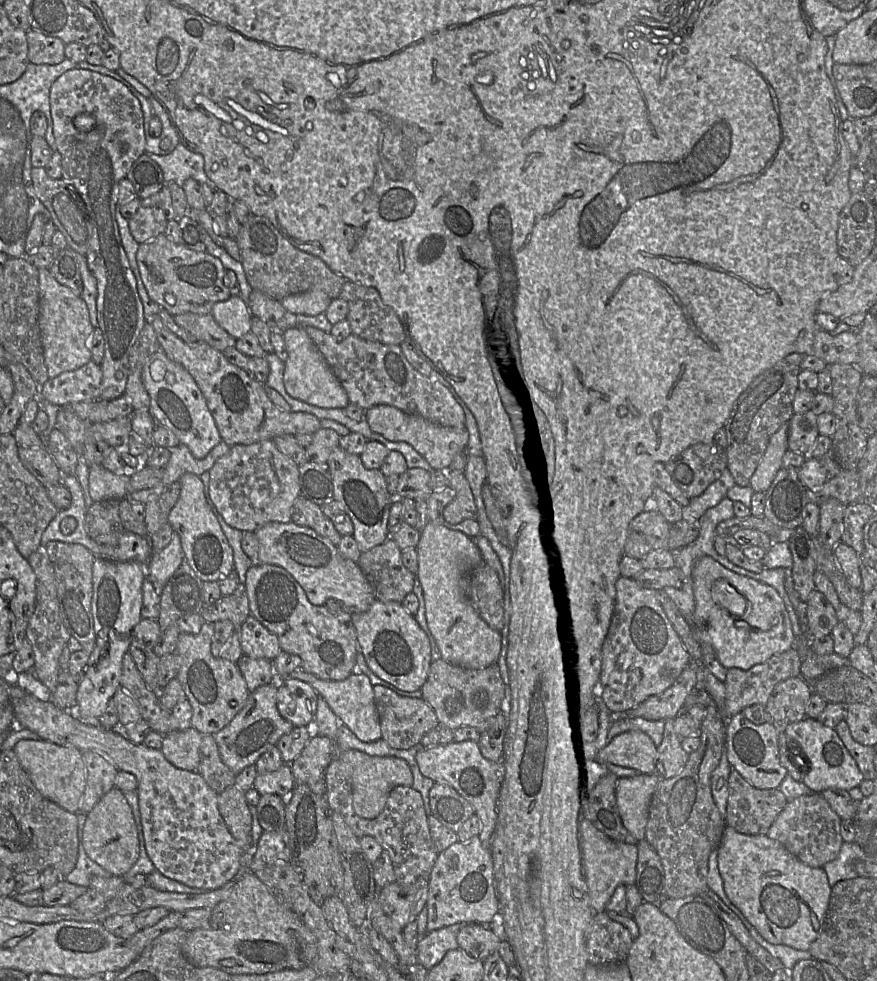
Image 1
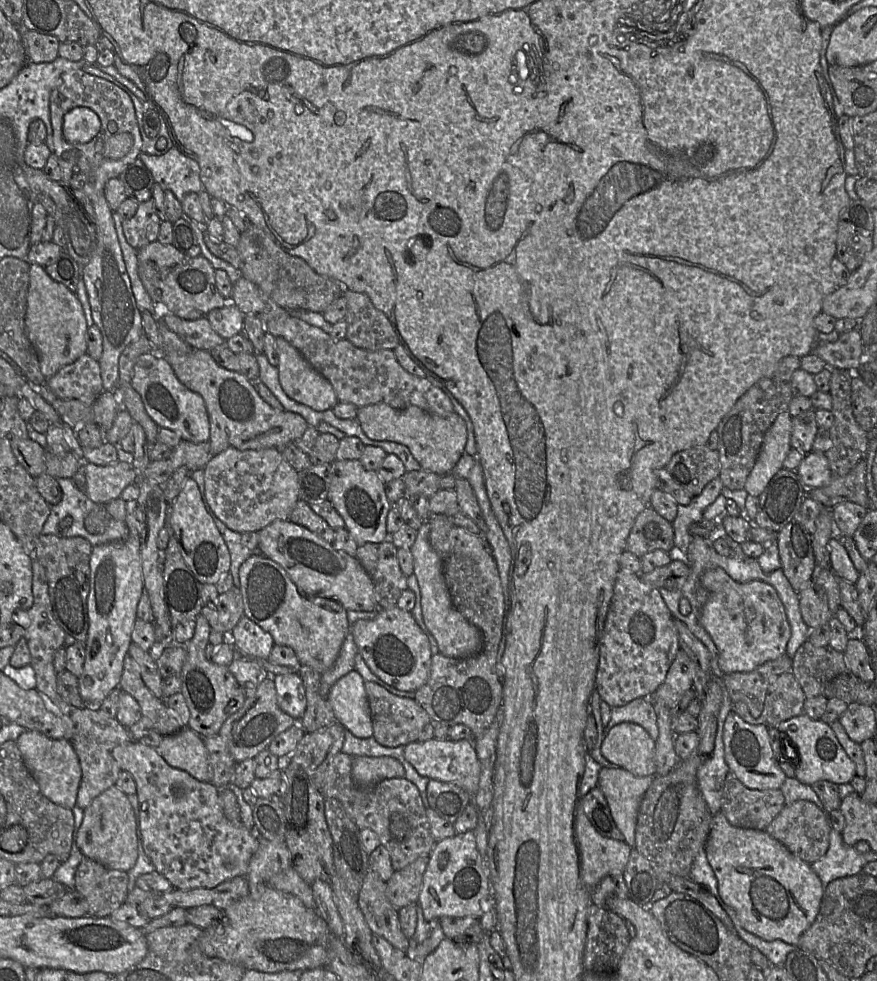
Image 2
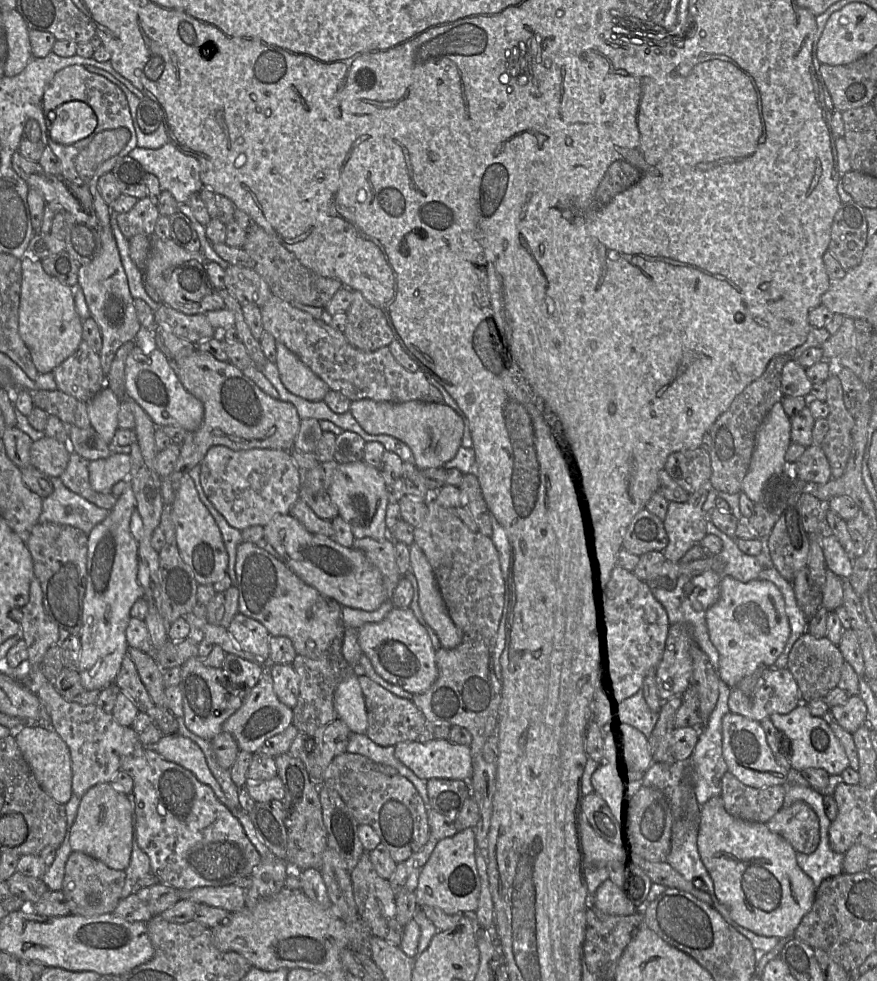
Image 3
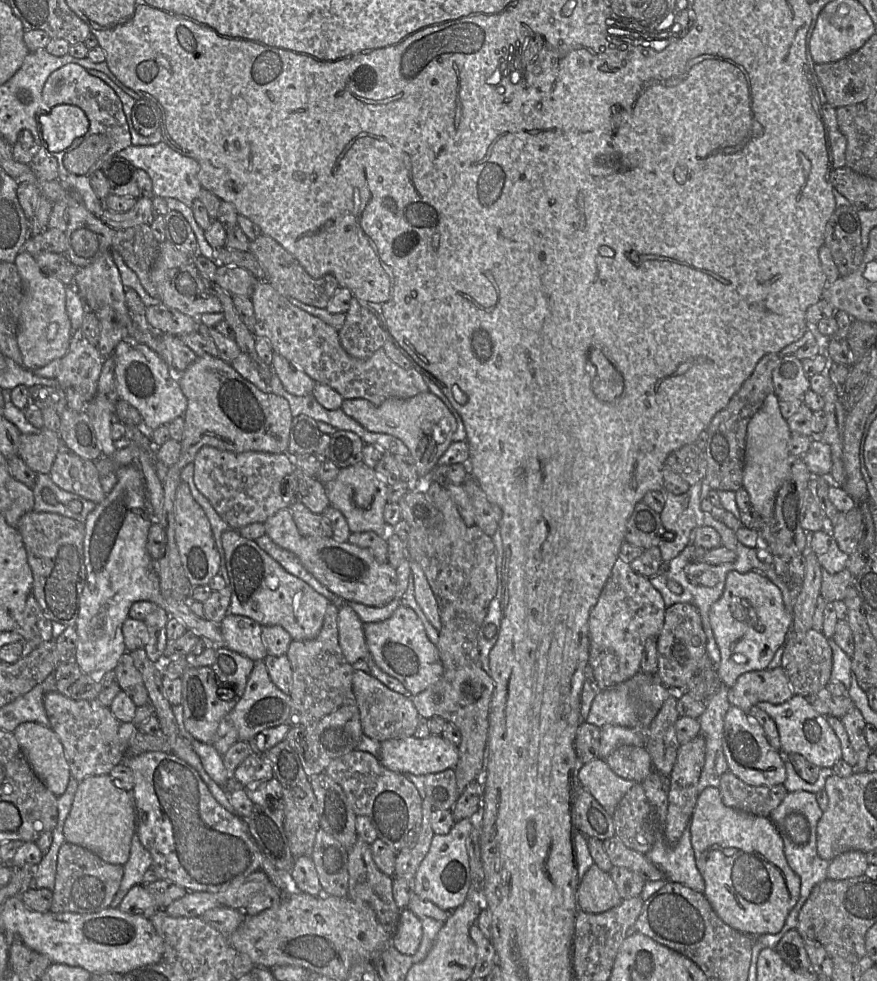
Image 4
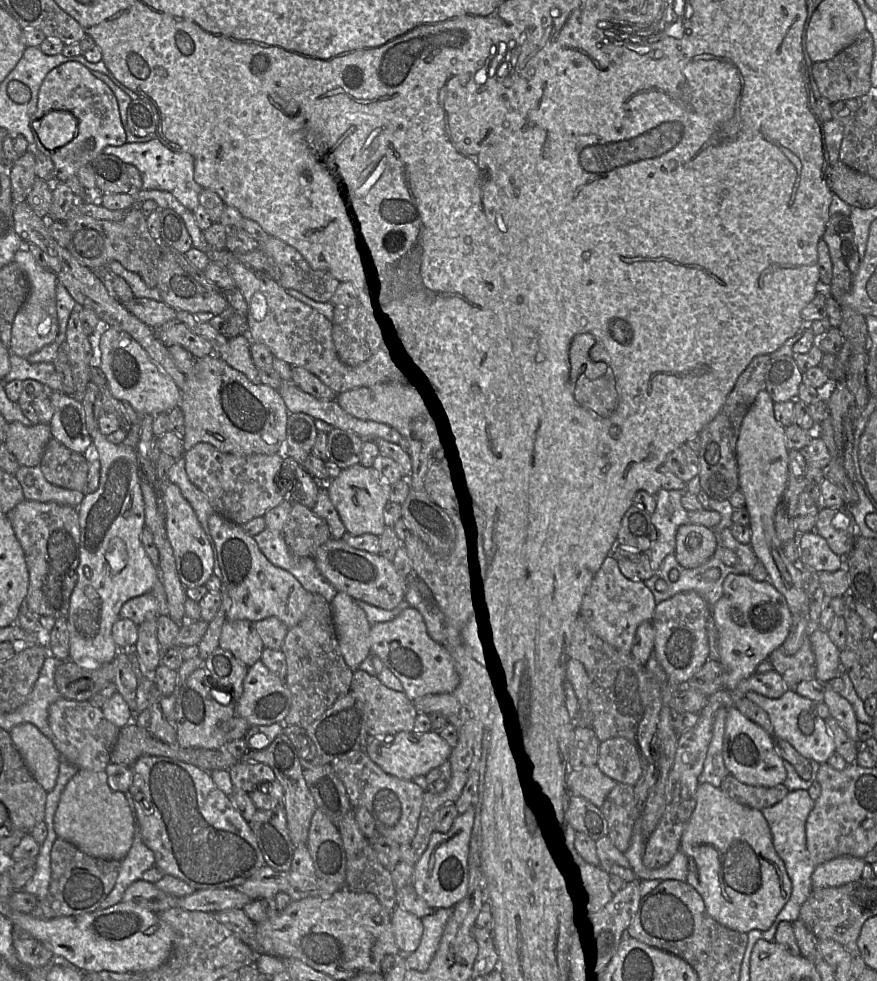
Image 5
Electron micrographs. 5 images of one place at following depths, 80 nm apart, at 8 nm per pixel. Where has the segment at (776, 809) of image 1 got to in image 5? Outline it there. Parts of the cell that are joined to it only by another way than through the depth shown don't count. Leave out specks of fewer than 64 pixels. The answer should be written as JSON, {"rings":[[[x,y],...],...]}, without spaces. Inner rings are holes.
{"rings":[[[731,774],[723,779],[719,788],[734,801],[760,811],[777,804],[789,792],[784,784],[775,787],[750,786]]]}

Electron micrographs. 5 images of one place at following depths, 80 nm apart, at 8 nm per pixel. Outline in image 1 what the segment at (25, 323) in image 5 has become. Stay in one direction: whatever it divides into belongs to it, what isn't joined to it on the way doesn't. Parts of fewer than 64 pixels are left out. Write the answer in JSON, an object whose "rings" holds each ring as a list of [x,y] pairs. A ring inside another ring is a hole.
{"rings":[[[48,269],[39,270],[39,327],[45,364],[50,378],[76,370],[92,360],[90,339],[94,330],[86,302],[60,284]]]}

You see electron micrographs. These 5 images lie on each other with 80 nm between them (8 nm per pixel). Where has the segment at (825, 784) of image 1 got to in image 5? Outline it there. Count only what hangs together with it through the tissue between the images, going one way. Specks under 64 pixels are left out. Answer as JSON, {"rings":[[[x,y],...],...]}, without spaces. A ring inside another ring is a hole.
{"rings":[[[787,690],[777,699],[770,699],[755,692],[748,692],[745,697],[766,711],[774,727],[774,734],[787,741],[801,756],[824,764],[835,752],[833,737],[825,720],[818,715],[816,703],[812,700],[792,690]]]}

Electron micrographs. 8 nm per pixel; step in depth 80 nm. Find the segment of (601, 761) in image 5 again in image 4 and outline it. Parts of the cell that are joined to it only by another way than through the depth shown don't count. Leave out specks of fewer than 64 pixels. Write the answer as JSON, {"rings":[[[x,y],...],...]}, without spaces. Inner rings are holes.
{"rings":[[[633,745],[618,747],[605,761],[616,775],[636,783],[642,783],[654,769],[646,748]]]}

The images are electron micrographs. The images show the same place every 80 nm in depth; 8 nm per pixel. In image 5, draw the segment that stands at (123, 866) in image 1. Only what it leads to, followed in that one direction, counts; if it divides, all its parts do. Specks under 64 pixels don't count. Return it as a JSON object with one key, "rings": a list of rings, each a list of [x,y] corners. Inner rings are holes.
{"rings":[[[78,770],[61,793],[54,830],[88,856],[121,861],[133,843],[134,821],[125,793],[110,787],[106,771]]]}

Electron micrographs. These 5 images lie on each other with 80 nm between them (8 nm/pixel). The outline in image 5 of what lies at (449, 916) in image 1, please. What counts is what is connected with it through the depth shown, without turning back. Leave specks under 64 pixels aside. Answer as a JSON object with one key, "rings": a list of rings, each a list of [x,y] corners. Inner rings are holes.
{"rings":[[[471,807],[465,813],[458,814],[448,832],[433,832],[425,852],[414,865],[412,886],[416,893],[434,910],[441,908],[452,909],[467,894],[469,885],[468,857],[475,814],[476,810]]]}

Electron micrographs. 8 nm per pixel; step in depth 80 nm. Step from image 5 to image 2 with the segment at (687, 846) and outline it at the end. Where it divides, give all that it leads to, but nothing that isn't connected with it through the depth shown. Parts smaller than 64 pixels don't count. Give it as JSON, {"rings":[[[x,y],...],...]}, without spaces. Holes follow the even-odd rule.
{"rings":[[[721,811],[712,817],[704,851],[716,876],[719,895],[734,909],[741,926],[763,940],[781,940],[797,947],[800,936],[815,921],[824,893],[824,885],[810,864],[791,853],[766,831],[731,825]]]}

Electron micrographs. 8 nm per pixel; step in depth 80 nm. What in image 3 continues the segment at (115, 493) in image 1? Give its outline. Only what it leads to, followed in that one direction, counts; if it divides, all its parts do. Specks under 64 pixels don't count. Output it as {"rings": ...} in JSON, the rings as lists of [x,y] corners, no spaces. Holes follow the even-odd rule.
{"rings":[[[113,451],[107,458],[90,461],[88,470],[92,488],[100,493],[111,493],[117,482],[129,479],[131,457]]]}

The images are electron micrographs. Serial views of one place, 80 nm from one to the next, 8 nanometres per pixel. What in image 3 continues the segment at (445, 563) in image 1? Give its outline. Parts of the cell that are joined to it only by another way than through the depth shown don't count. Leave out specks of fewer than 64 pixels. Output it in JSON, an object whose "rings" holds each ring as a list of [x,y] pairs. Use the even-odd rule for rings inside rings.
{"rings":[[[415,542],[409,546],[409,549],[410,571],[415,575],[418,583],[418,602],[423,617],[436,633],[441,647],[453,649],[461,643],[462,631],[449,616],[426,555]]]}

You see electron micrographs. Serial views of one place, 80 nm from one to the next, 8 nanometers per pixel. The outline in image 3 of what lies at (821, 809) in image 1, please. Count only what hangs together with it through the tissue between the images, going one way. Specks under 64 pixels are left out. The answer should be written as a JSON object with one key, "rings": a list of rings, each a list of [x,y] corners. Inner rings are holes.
{"rings":[[[799,801],[781,808],[766,825],[770,831],[783,837],[798,853],[812,854],[819,845],[819,819],[805,802]]]}

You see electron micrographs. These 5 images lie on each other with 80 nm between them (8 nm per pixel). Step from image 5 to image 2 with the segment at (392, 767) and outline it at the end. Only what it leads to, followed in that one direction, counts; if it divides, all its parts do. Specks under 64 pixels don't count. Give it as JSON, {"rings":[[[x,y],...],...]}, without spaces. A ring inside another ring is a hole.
{"rings":[[[436,738],[425,742],[415,741],[404,746],[404,756],[421,776],[452,783],[465,790],[472,798],[479,789],[481,764],[472,741]]]}

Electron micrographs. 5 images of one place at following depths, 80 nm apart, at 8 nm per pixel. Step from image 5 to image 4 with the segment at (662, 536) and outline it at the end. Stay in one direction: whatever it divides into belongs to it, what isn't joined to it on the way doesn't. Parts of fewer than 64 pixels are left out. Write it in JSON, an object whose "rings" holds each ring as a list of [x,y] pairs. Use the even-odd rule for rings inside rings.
{"rings":[[[699,481],[696,484],[691,485],[685,493],[680,495],[665,492],[665,505],[659,515],[664,528],[666,531],[672,532],[674,538],[671,541],[662,541],[658,545],[664,563],[669,563],[690,544],[690,534],[694,529],[705,526],[705,512],[701,509],[702,486],[703,484]]]}

